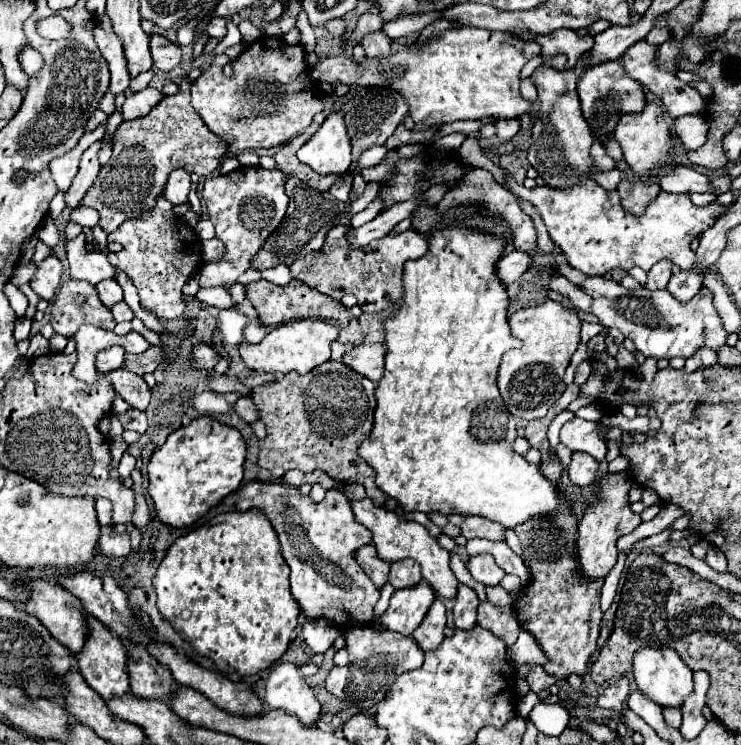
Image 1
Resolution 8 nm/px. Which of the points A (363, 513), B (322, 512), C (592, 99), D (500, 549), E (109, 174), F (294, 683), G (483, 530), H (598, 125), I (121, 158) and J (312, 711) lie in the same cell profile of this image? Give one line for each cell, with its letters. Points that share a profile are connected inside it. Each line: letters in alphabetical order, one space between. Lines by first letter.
A
B
C H
D
E I
F J
G

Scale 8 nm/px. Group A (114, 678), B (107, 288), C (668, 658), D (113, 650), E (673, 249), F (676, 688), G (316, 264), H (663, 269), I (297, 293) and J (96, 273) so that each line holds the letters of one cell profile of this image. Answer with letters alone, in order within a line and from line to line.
A D
B
C F
E
G
H
I
J

